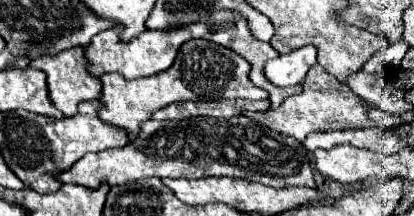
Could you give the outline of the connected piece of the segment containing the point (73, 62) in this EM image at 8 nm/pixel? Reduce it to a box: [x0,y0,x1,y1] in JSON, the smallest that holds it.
[29,47,101,117]

